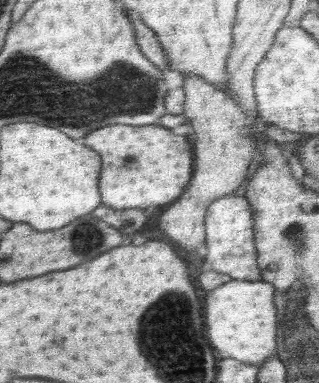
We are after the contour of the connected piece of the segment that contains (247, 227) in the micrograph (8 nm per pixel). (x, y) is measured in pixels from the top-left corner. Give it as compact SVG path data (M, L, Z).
M227 195L214 200L204 217L205 260L213 270L229 274L235 280L262 281L261 269L257 265L258 252L253 238L254 211L245 197Z

